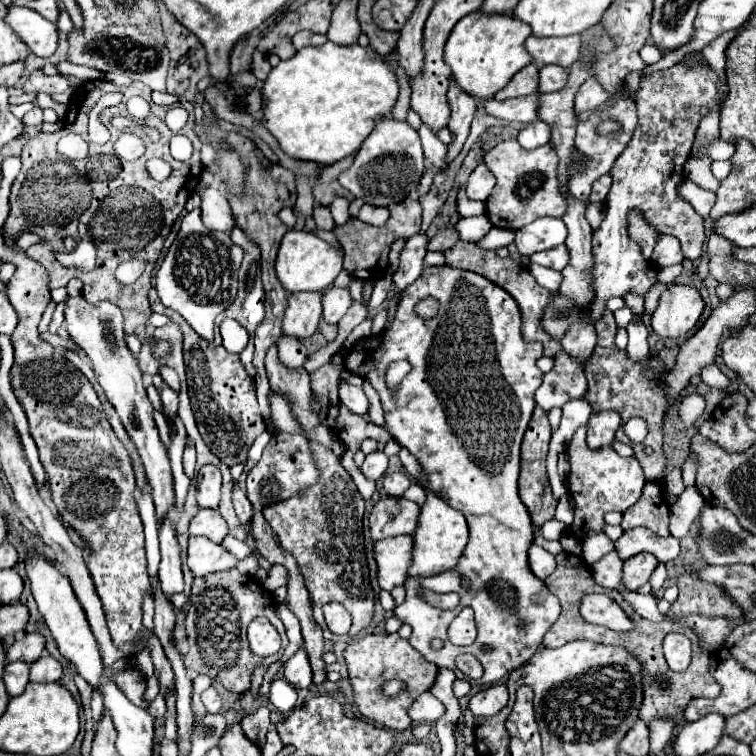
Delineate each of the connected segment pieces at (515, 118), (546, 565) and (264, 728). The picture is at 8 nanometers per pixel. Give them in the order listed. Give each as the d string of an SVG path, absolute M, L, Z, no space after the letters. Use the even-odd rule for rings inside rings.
M529 94L523 98L511 98L503 102L497 102L495 98L491 98L483 102L483 108L489 116L509 120L509 122L531 124L533 120L537 120L537 96L535 94Z
M531 546L531 548L529 548L529 568L531 568L531 572L533 572L537 578L545 580L545 578L551 576L553 570L555 570L555 556L549 554L549 552L547 552L545 548L541 548L541 546Z
M261 702L261 708L253 714L253 716L245 716L241 720L241 728L243 734L247 734L247 738L251 742L255 742L259 748L265 746L267 742L267 732L269 732L271 720L269 720L269 708L265 702Z

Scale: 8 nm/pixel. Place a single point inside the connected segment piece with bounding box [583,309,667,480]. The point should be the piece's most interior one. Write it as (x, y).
(615, 383)

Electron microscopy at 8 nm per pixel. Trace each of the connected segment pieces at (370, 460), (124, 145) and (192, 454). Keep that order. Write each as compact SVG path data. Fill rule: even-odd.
M373 450L371 454L365 456L365 460L363 460L363 464L361 464L361 472L363 472L369 480L379 480L379 478L385 474L385 470L387 470L387 462L389 462L389 458L387 458L383 452Z
M123 132L119 136L119 140L115 142L115 152L121 160L137 160L143 156L145 152L145 144L139 136L135 136L133 132Z
M194 446L186 447L183 453L183 467L184 467L185 473L191 479L194 476L196 459L197 457L196 457L195 447Z

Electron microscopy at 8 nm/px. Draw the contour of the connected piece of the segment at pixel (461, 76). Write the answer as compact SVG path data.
M481 12L467 14L451 30L451 36L445 44L443 60L451 68L451 80L473 98L491 98L497 90L507 86L507 82L531 62L531 56L525 50L525 40L529 38L531 28L509 14L501 16L483 16Z

